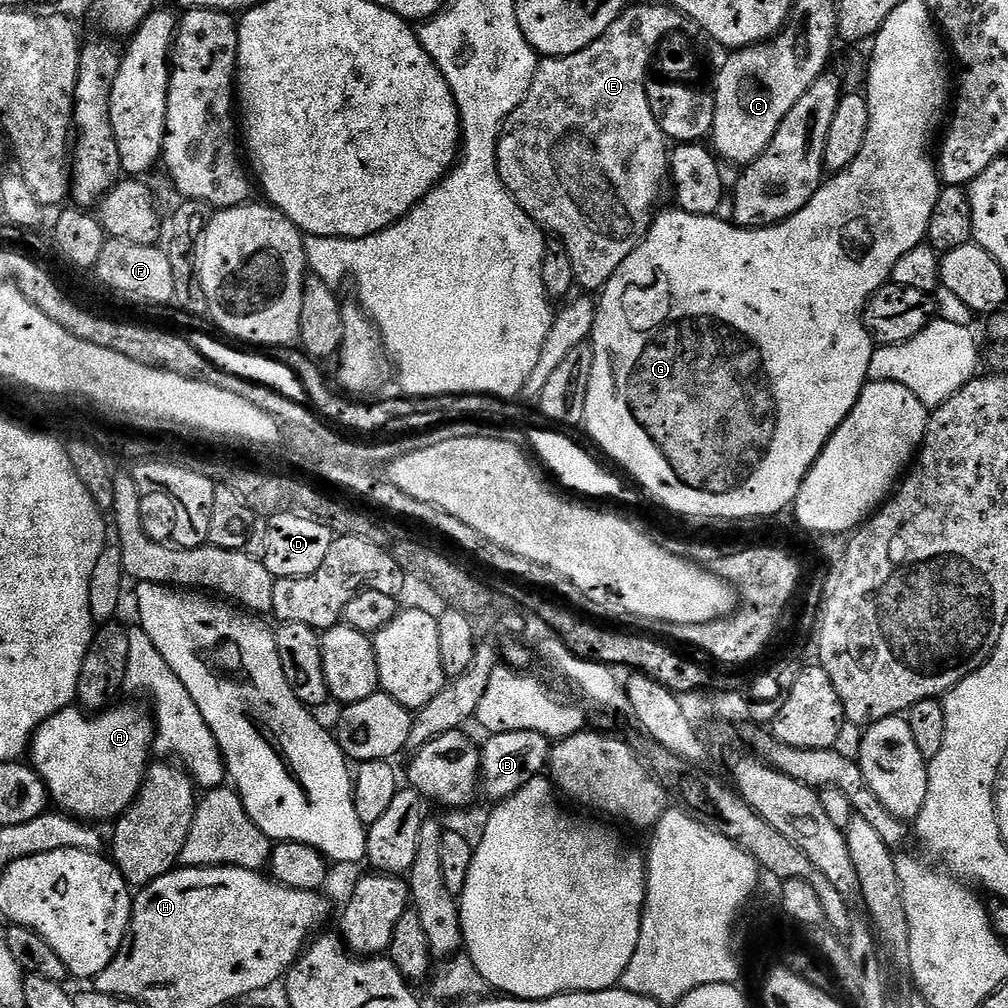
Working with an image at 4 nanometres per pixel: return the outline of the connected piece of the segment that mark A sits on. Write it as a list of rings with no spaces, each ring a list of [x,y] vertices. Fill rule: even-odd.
[[[117,703],[115,706],[105,711],[95,714],[89,714],[85,709],[79,706],[66,707],[58,714],[54,714],[46,722],[40,724],[39,728],[36,729],[35,736],[32,738],[30,745],[30,763],[44,780],[44,784],[48,788],[51,803],[55,805],[59,811],[66,812],[69,816],[74,816],[78,820],[85,822],[101,822],[100,820],[109,820],[109,822],[115,821],[135,804],[136,798],[140,794],[140,788],[144,784],[144,777],[150,767],[148,752],[150,756],[154,748],[154,720],[147,707],[144,709],[139,708],[136,704],[119,704],[120,703]]]

